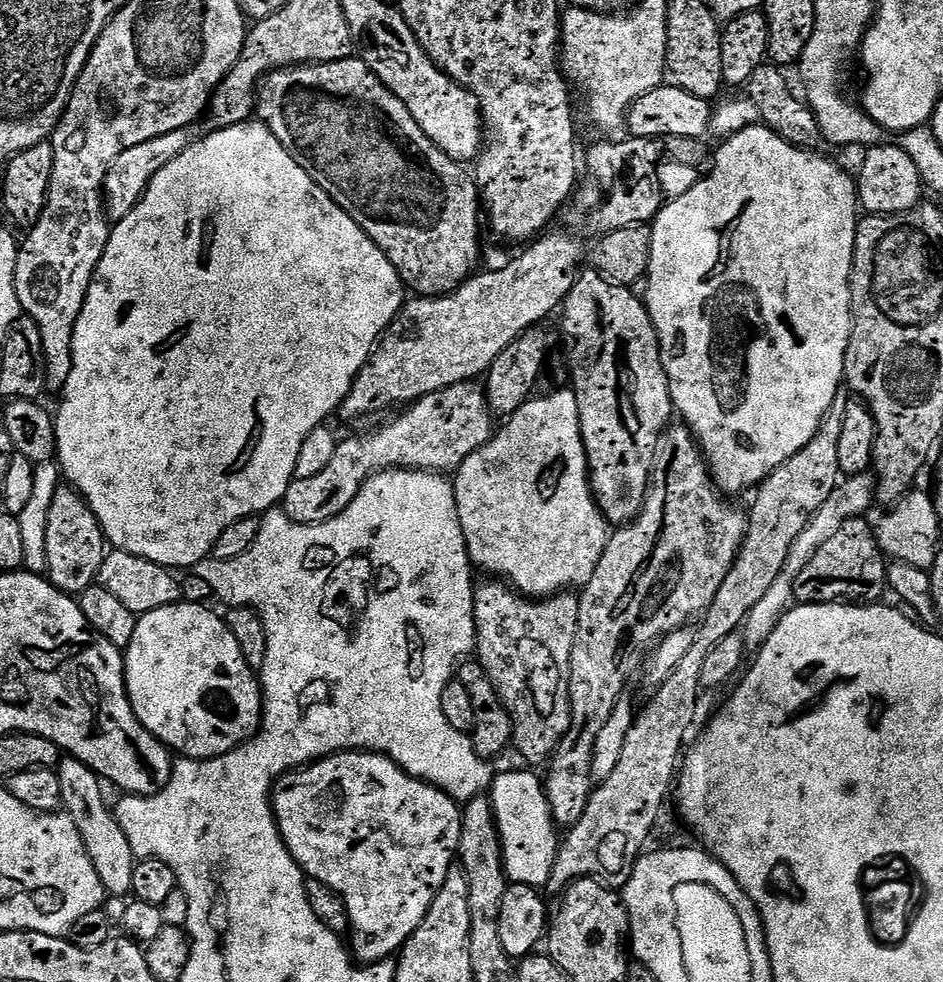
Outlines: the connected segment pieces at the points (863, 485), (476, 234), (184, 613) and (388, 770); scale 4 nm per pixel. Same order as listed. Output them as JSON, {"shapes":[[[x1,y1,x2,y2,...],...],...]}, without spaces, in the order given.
{"shapes":[[[871,475,849,476,841,479,834,494,830,494,830,498,826,498,826,502,822,502,822,510,818,510,818,514,814,514,814,518,810,520,806,530,802,530,802,534,798,536,798,542,794,542,794,546,790,548,790,558,786,558,786,566,782,570,782,574,778,574,774,586,770,586,770,590,766,590,765,596,754,605,754,610,750,610,750,614,746,614,742,625,745,649,759,650,770,638,770,634,774,634,778,622,788,613,788,609,793,607,794,586,798,574,802,574,802,570,806,570,806,562,810,562,810,558,814,558,818,546,823,546,829,538,834,538,834,534,838,534,838,530,842,530,842,526,848,520,863,517,864,511,870,506,873,507,875,499,876,481]],[[349,58,325,64,297,64,295,68,279,68,276,72,269,72,256,93,255,115,259,123,265,124,274,134,274,138,282,142,282,146,294,158,294,162,298,162,298,166,302,166,302,170,310,174,312,181,338,207,346,210,346,214,350,214,350,218,354,218,358,226,362,226,364,233,383,250,386,258,390,258,394,270,398,270,400,279,411,291,412,288,416,291,413,293,420,296,446,296,449,292,455,292,459,285,477,271,476,263,480,260,480,220,482,224,481,189,477,188,475,179,469,173,468,176,464,173,465,169,461,165,442,150,438,150,438,146,434,146,430,138,426,138,422,126,418,126,418,122,410,118,410,110,406,110,404,103,364,65,363,60]],[[181,602,143,613,137,619,134,638,130,638,130,646,124,652,124,685,128,687,128,697,138,722,142,722,142,726,146,726,150,734,157,736,165,748,173,753,180,752,176,754,190,760,212,760,215,756,221,756,234,750,238,745,245,744,250,737,256,735,256,731,260,729,260,719,264,716,264,693,257,673,246,662,246,658,242,658,242,650,238,650,238,641,234,639,234,634,230,634,227,619,221,613,219,616,218,613,211,612,210,608,207,603]],[[337,752,334,756,325,756,323,760,317,760,315,764,307,765,288,775,279,777,275,781,272,794,272,810,276,813,276,825,280,827,280,833,284,839,284,845,290,850,290,854,296,859,302,871,311,879,330,886,344,900,348,911,350,925,350,951,361,965,376,964,379,960,387,960,395,957,403,948,404,943,422,926,442,882,446,882,446,874,451,870,454,861,460,851,460,814,461,805,451,800,441,788,435,788,425,780,414,778,408,772,404,772,389,756,378,752]]]}

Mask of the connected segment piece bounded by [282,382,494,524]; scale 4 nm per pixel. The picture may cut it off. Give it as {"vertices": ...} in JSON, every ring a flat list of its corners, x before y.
{"vertices":[[469,382,455,384,446,390,438,390,434,394,424,396,405,407,397,420,381,426,377,432,368,432,365,436,352,436,349,440,341,439,336,445,332,461,314,478,294,478,290,486,286,486,286,494,282,501,282,510,286,518,296,524,321,524,330,522,330,518,340,516,350,502,362,490,362,486,372,476,385,472,387,468,414,468,422,472,439,472,441,474,455,473,462,466,462,462,474,450,486,446,486,442,494,435,494,417,488,408,488,398,479,383]]}

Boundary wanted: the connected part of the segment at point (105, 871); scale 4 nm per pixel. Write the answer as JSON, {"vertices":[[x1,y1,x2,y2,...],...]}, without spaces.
{"vertices":[[65,755,55,769,58,782,62,786,60,802,63,811,74,822,74,826,78,826,78,834,86,846,86,854,90,854,90,862,94,862,94,870,98,870,98,878,105,893,109,897,127,897,132,890,138,858,132,852,132,840,126,838,122,826,116,820,110,800,108,804,104,797,105,785,101,777,94,770,90,770,90,766,70,755]]}

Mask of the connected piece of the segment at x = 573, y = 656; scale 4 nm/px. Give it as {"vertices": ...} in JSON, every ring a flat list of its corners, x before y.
{"vertices":[[680,422,673,423,671,426,665,428,664,434,660,438,659,449,655,453,652,461,650,483,646,488,642,510,637,514,631,524,617,527,609,535,606,550,598,562,598,566,594,570,590,582,583,585,582,591,579,593,578,630,574,638,574,650,570,654,570,678,568,679,572,725,566,730,562,742,556,748,556,753,552,755,551,761,546,768,546,771,548,771,548,780,546,776,542,784,543,791,546,793,547,811,561,829,567,830,573,828,578,822,578,818,582,818,582,814,586,814,586,806,590,802,594,787,594,781,592,779,592,759,594,758,596,739,598,738,598,733,602,730,602,726,606,726,606,722,610,722,610,714,614,714,614,706,618,702,618,698,625,695,626,688,624,688,624,679,627,678,628,671,632,668,632,655,635,652,642,651,644,647,647,649,649,646,659,644,663,636,667,636,673,632,679,632,681,628,685,627,689,622,692,622,692,619,695,621,697,618,703,617,710,604,714,602,714,596,718,594,718,589,722,587,722,582,726,582,726,574,730,574,730,566,734,566,736,556,740,553,740,543,744,540,744,535,748,529,748,518,745,509,743,507,741,509,735,508,728,500,731,499,717,487,715,480,712,479,712,473,708,470,708,461,705,460,704,453,700,450,700,445,696,443,696,438,693,436,691,428]]}

